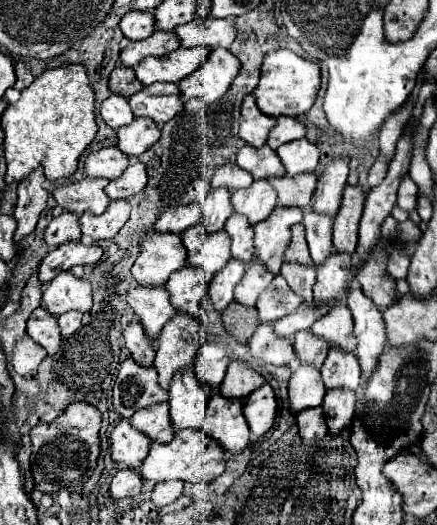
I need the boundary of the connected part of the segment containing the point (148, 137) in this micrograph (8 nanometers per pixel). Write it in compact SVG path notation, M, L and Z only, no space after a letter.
M136 117L130 125L118 129L118 147L128 157L138 157L160 139L160 125L150 117Z

